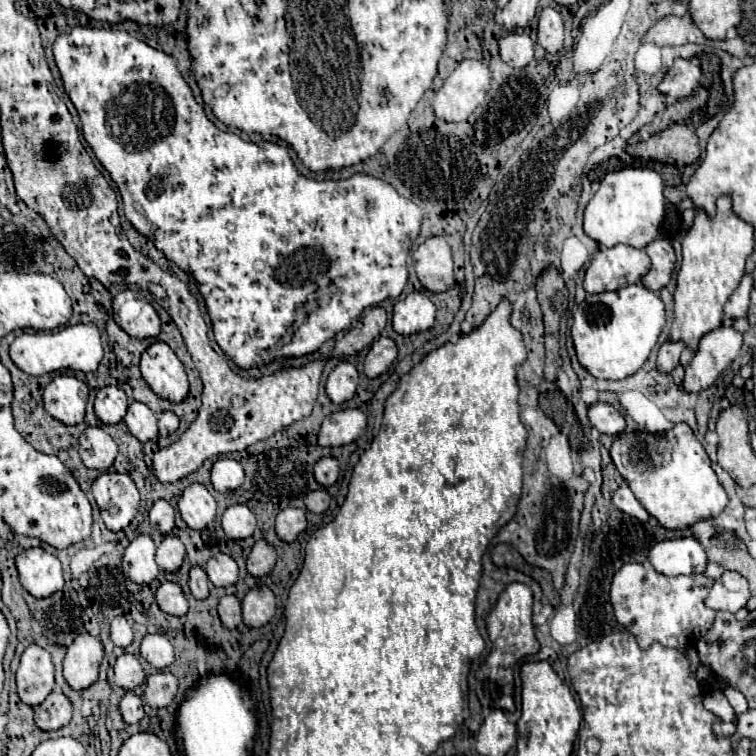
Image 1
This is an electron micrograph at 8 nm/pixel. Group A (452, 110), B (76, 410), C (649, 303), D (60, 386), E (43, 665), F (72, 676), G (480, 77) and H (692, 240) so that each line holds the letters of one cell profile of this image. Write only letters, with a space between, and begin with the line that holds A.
A G
B D
C
E
F
H

